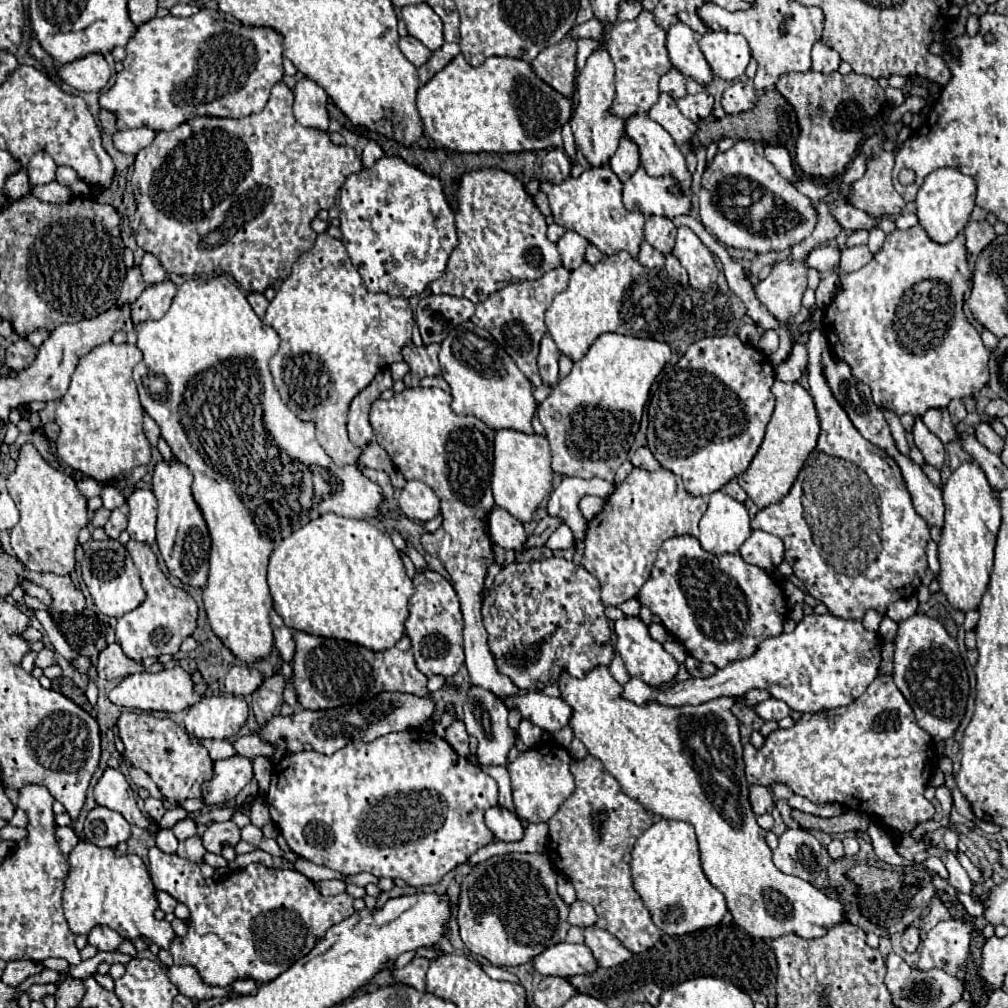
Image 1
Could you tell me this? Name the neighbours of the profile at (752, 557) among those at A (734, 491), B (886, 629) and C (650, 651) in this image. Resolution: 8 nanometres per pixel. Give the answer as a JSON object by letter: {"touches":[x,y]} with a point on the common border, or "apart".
{"A":"apart","B":"apart","C":"apart"}

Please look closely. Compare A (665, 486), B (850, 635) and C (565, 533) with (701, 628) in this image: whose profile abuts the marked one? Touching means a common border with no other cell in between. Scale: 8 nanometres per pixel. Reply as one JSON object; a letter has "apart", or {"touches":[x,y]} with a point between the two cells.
{"A":{"touches":[656,556]},"B":{"touches":[751,652]},"C":"apart"}

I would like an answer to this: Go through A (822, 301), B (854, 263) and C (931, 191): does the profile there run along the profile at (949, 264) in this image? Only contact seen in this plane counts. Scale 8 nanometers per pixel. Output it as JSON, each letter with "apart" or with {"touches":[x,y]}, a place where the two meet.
{"A":{"touches":[834,293]},"B":{"touches":[859,268]},"C":{"touches":[933,240]}}

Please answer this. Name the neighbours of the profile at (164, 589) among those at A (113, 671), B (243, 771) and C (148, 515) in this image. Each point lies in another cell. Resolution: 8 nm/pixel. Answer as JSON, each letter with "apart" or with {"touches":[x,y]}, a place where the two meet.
{"A":{"touches":[126,654]},"B":"apart","C":{"touches":[140,542]}}

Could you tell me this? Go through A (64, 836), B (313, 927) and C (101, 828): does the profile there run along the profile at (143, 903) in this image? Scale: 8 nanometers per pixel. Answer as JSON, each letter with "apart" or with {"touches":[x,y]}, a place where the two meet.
{"A":{"touches":[73,848]},"B":{"touches":[151,878]},"C":{"touches":[96,845]}}

